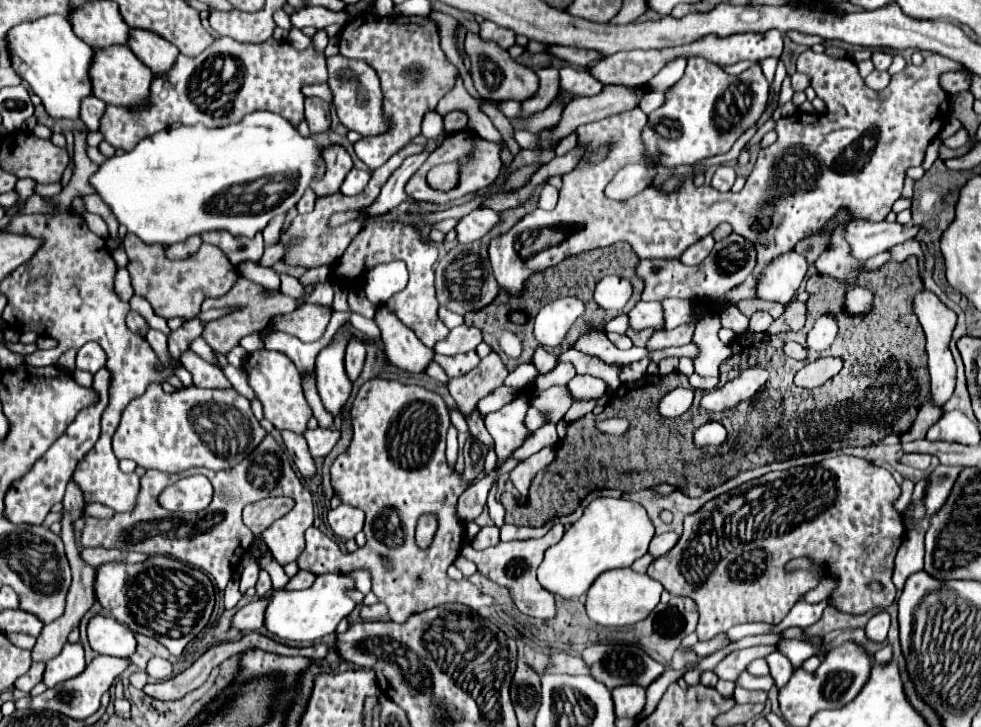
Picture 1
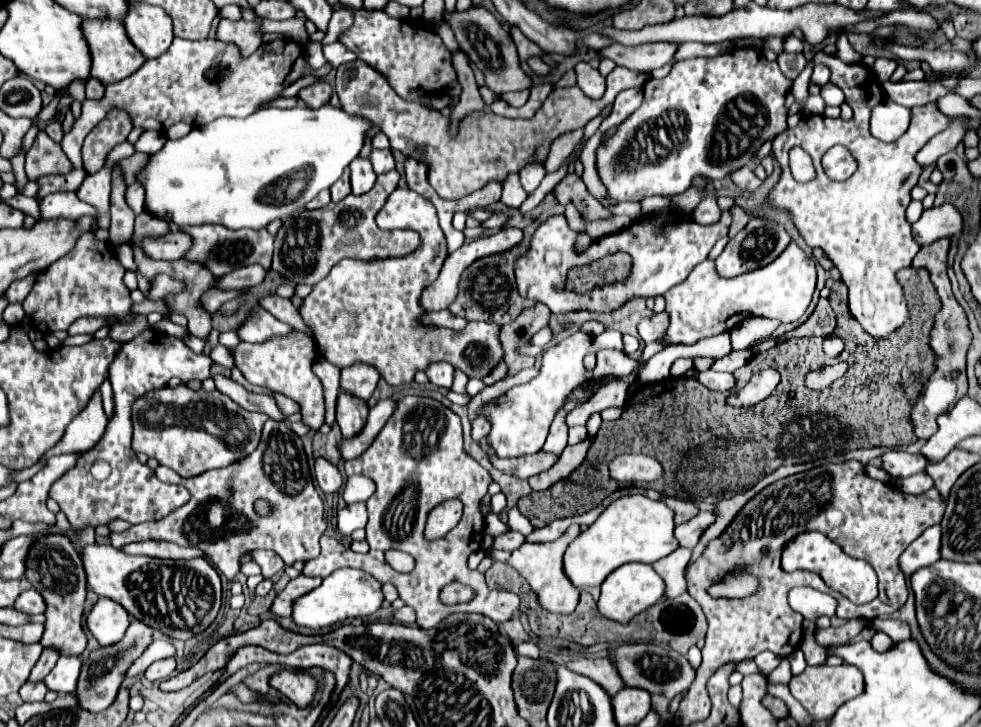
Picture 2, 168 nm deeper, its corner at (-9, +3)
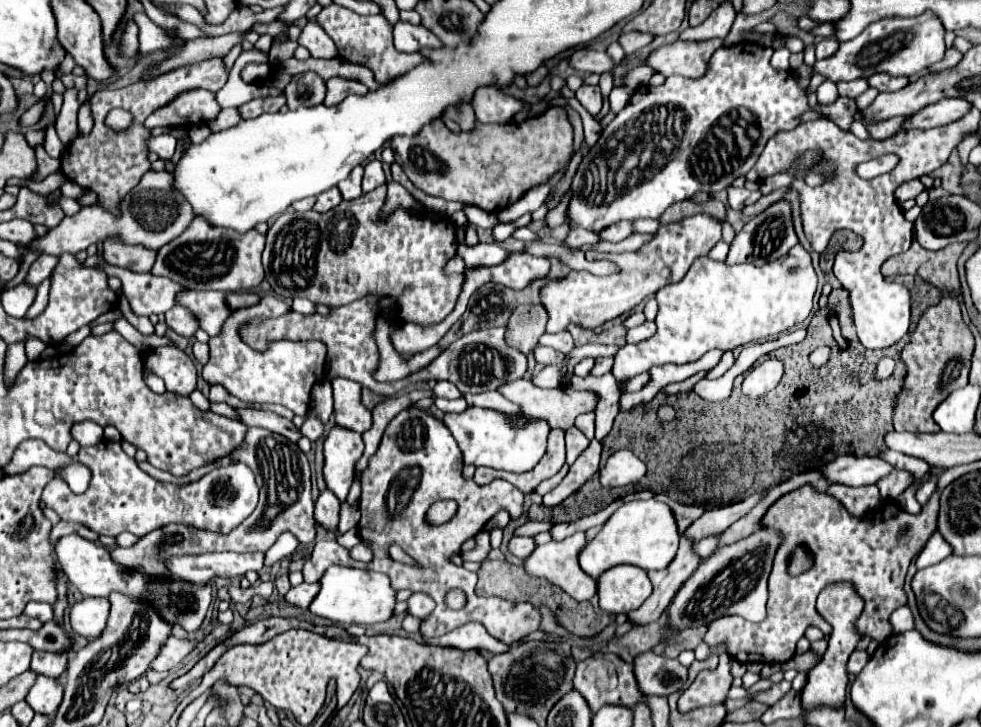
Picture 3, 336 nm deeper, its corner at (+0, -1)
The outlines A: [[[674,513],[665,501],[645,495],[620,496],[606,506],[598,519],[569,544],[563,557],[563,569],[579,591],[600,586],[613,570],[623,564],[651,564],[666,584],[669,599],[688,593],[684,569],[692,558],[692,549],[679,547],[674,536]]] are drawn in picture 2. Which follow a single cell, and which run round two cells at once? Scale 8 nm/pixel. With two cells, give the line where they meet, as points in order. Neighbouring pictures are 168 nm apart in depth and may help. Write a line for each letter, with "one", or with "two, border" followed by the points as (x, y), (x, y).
A: two, border (679, 547), (665, 556), (651, 564)

